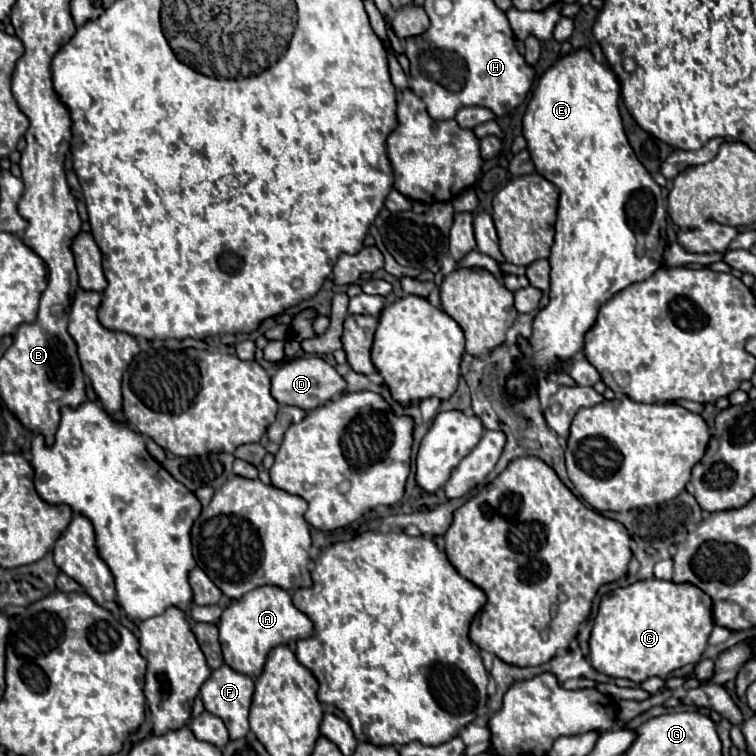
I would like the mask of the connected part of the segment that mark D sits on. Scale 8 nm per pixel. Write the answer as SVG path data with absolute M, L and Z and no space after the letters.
M318 356L296 358L272 376L272 396L278 400L278 404L298 406L302 410L312 410L344 390L346 390L344 378L328 362L324 362Z

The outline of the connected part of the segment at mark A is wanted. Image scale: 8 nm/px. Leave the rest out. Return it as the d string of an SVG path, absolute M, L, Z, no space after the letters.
M258 586L246 592L242 598L232 600L220 616L218 630L224 662L234 670L246 672L254 678L258 672L262 672L262 664L266 662L270 648L278 644L292 646L302 636L310 636L310 628L310 618L292 604L292 598L286 590L280 586Z

